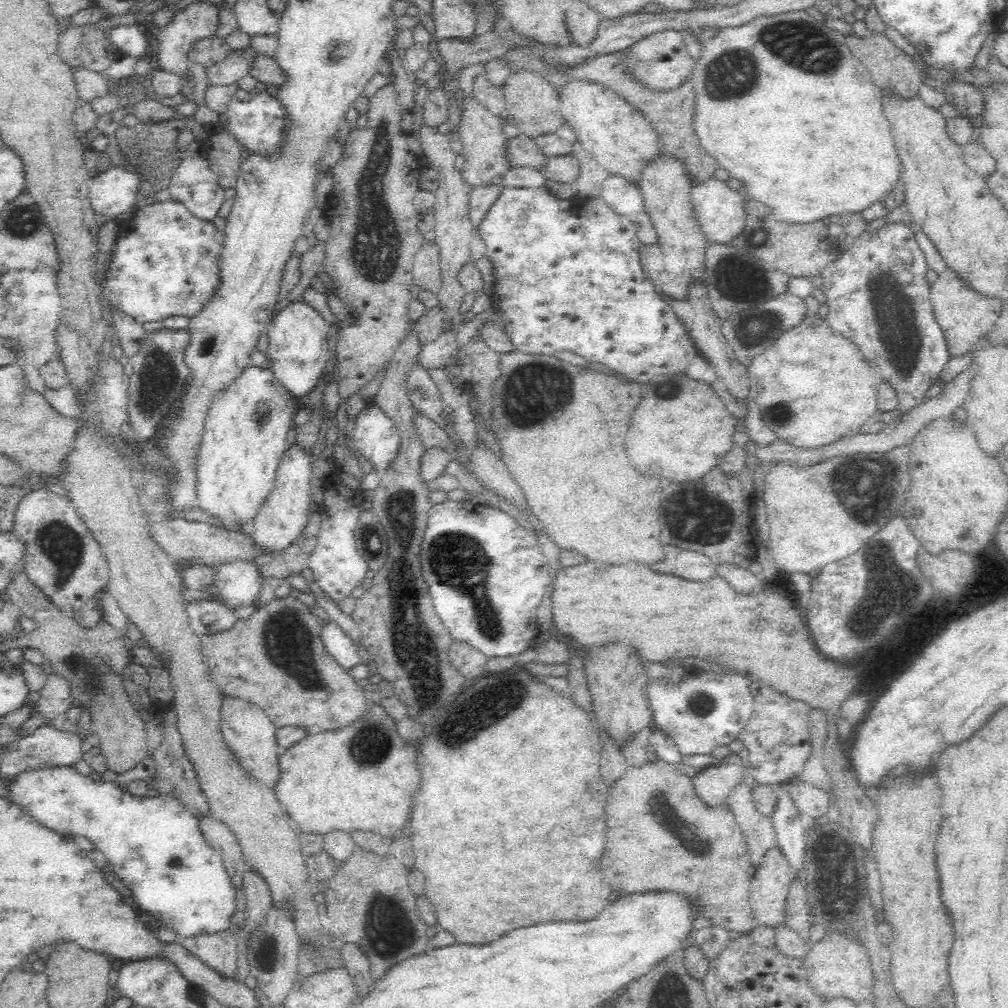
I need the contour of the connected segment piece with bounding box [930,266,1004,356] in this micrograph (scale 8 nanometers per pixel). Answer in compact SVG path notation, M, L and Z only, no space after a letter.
M950 266L944 272L940 272L938 280L933 282L931 286L930 298L932 298L934 310L938 312L938 322L944 328L950 353L952 356L968 354L972 342L982 332L988 332L1000 317L1002 306L1004 306L1002 296L978 292L976 288L972 288L972 285L962 278L962 274L956 268L950 268Z

